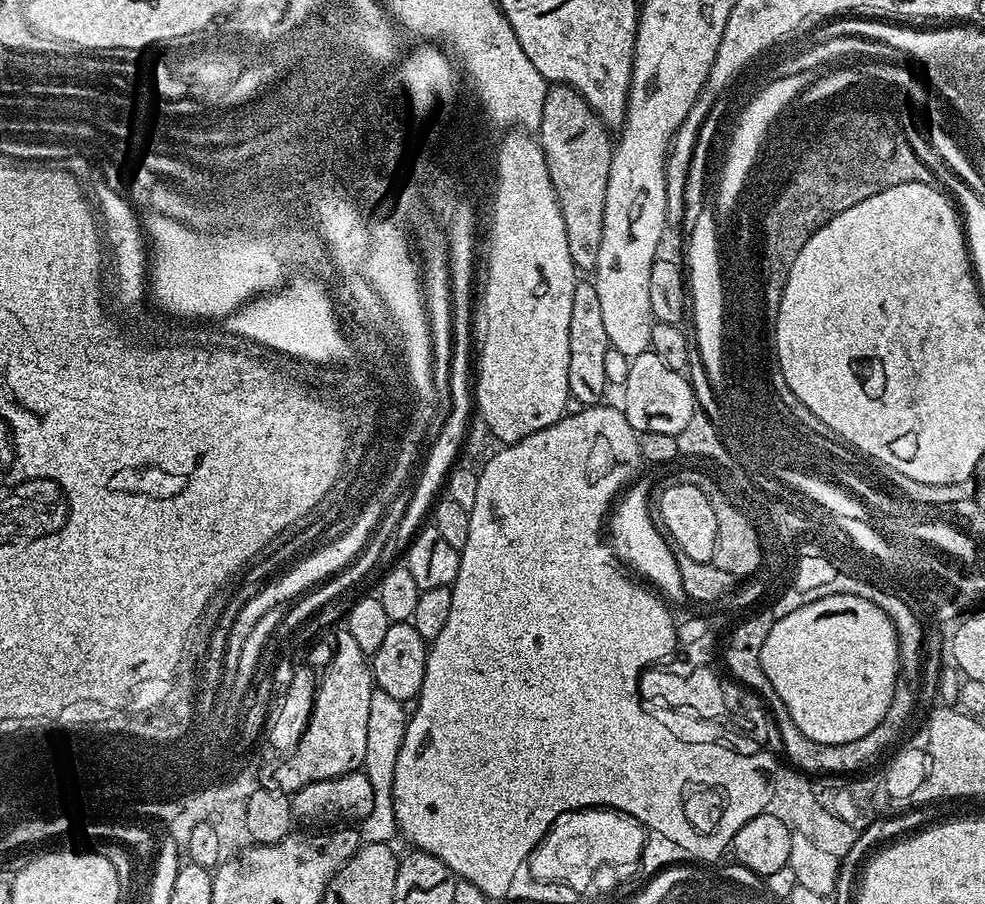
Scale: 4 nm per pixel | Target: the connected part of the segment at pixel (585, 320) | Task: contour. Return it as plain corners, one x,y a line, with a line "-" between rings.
577,283
574,302
570,306
570,368
566,373
568,395
585,406
601,403
608,388
608,352
610,345
606,326
602,323
602,305
598,303
595,283

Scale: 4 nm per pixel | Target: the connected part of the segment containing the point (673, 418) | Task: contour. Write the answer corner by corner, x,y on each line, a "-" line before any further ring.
651,350
638,352
631,357
632,365
624,376
624,404
622,411
626,422
641,434
653,431
656,434
668,434
677,437
697,419
697,398
693,392
691,379
678,370
670,370
658,354

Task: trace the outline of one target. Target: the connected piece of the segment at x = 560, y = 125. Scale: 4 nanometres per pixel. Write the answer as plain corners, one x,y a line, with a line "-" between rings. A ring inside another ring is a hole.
552,84
548,89
542,109
542,122
538,131
538,143
544,151
546,170
562,210
562,222
566,226
566,246
570,246
570,258
577,269
595,269
598,262
598,246
602,246
602,222
606,210
606,186
610,174
610,162
614,151
614,140
600,117
578,93
564,84

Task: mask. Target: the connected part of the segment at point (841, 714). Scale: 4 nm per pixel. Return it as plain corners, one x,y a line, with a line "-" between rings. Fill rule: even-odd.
836,592
796,608
786,617
773,619
770,634
762,642
762,670
766,670
770,686
778,690
778,698
782,698
794,726
806,738
814,738
816,744
857,741
874,730
890,708
902,648
899,643
896,645
896,628
891,618
878,605
876,600

